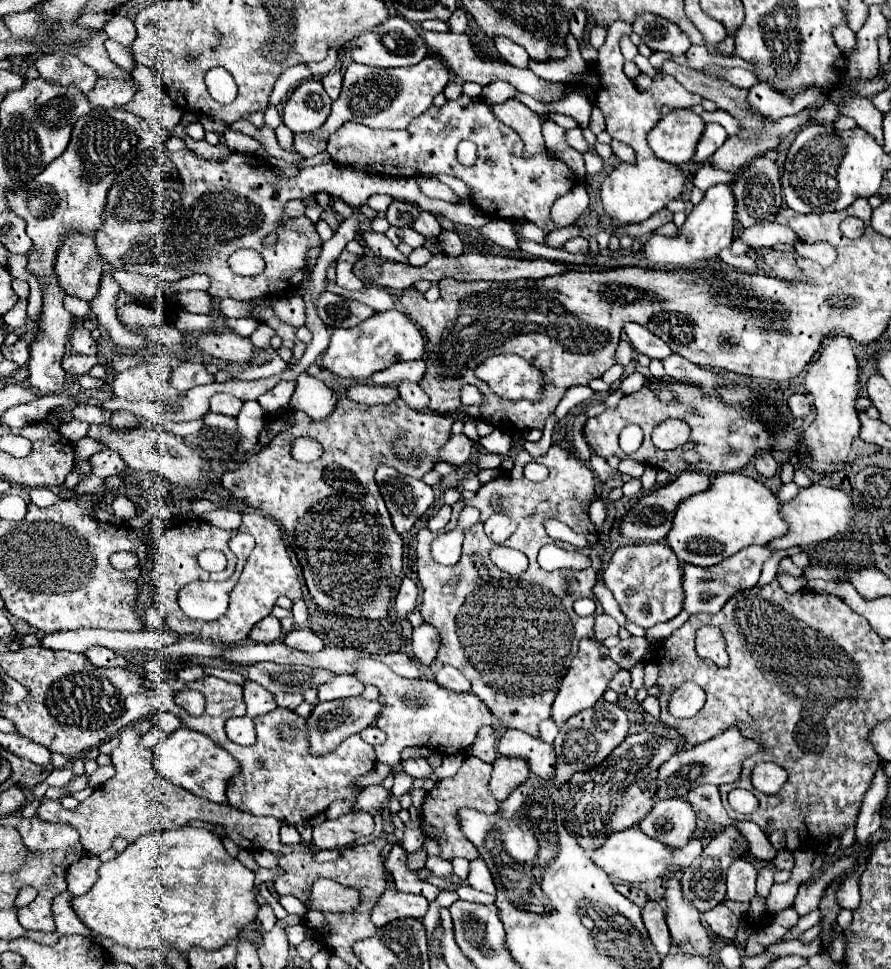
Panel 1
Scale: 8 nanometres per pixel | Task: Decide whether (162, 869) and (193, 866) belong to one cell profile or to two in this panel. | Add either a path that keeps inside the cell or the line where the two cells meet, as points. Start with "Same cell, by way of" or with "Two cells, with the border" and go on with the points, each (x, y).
Same cell, by way of (167, 871), (172, 863)

